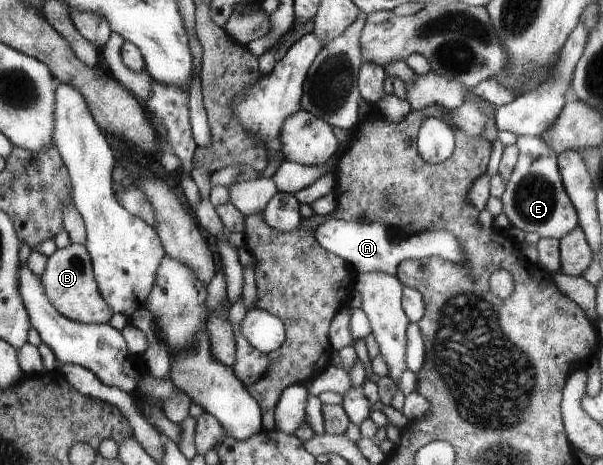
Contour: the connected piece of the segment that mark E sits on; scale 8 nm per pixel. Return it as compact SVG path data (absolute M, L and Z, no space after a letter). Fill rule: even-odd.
M518 136L515 143L519 147L519 156L501 197L503 212L508 216L509 222L524 233L530 233L531 231L538 233L541 238L556 238L560 241L580 224L580 218L578 217L576 206L570 199L569 193L565 190L557 154L549 144L544 143L540 136Z

